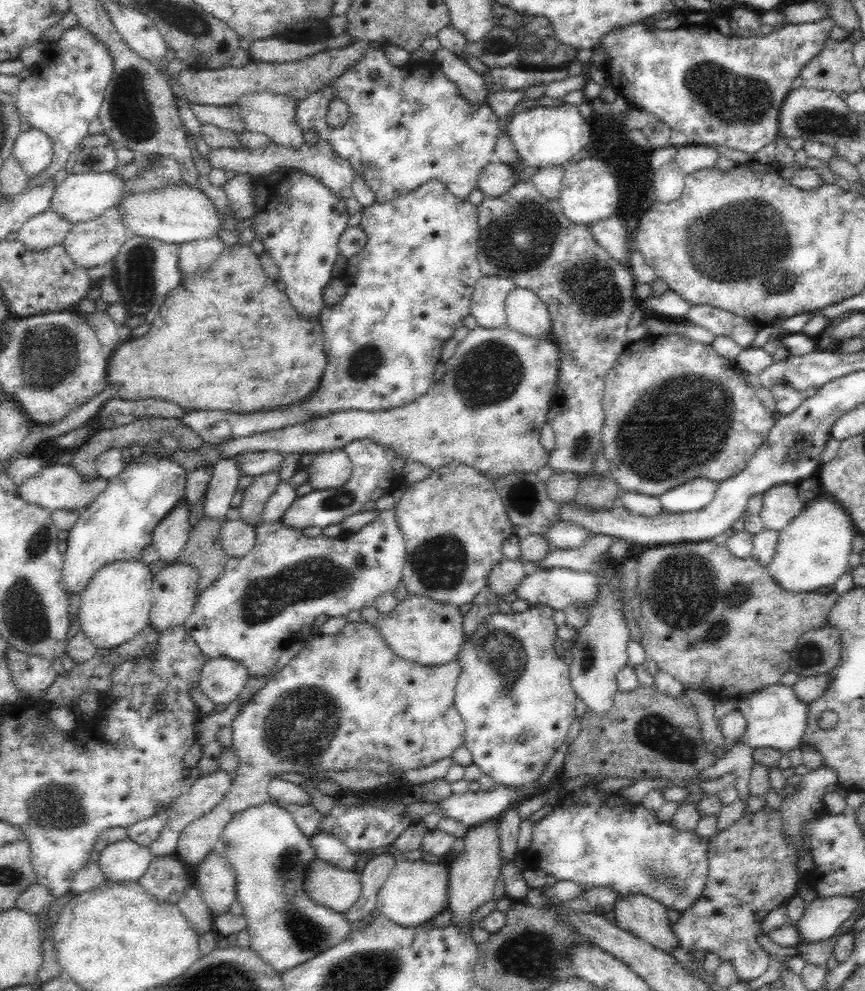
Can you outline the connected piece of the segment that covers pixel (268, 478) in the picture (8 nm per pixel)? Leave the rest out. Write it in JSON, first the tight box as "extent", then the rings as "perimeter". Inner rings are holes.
{"extent":[238,470,280,526],"perimeter":[[[279,470],[254,477],[252,484],[243,490],[243,499],[238,507],[240,518],[256,526],[259,514],[280,482]]]}

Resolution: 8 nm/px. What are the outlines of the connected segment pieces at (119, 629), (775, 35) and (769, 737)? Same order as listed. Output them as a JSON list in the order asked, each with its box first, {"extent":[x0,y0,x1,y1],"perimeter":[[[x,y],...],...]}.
[{"extent":[79,558,152,649],"perimeter":[[[144,558],[105,564],[91,576],[80,594],[79,630],[85,632],[98,649],[114,648],[132,640],[149,622],[152,585],[150,564]]]},{"extent":[592,17,836,155],"perimeter":[[[824,17],[819,21],[786,23],[765,35],[738,33],[730,37],[707,24],[669,30],[650,28],[638,21],[608,31],[592,49],[606,54],[606,79],[618,95],[636,108],[660,117],[672,129],[684,132],[690,144],[727,146],[754,155],[780,136],[781,104],[792,81],[819,54],[823,42],[830,39],[833,25],[836,24],[831,18]]]},{"extent":[729,682,807,751],"perimeter":[[[778,682],[751,692],[738,700],[737,708],[746,719],[746,730],[729,743],[741,742],[752,749],[770,747],[790,751],[800,748],[807,723],[807,703],[795,695],[791,686]]]}]

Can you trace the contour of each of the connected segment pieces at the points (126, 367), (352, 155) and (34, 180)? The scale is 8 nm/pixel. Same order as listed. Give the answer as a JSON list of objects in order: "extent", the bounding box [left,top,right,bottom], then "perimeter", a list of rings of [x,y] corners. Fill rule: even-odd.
[{"extent":[107,243,328,414],"perimeter":[[[248,243],[224,247],[223,253],[220,254],[211,267],[198,269],[193,275],[184,277],[183,281],[165,296],[164,303],[150,323],[150,329],[144,336],[132,336],[120,346],[114,348],[108,360],[107,385],[116,390],[118,399],[158,398],[167,402],[174,402],[174,404],[178,404],[186,411],[227,411],[247,414],[296,407],[309,395],[312,395],[314,390],[321,384],[321,377],[327,368],[328,360],[327,355],[324,353],[324,336],[319,317],[306,317],[306,315],[298,313],[292,307],[288,295],[286,295],[285,291],[279,290],[276,287],[276,283],[276,280],[271,279],[264,273],[259,255],[250,249]],[[260,318],[268,318],[268,324],[264,328],[258,326]]]},{"extent":[294,45,500,203],"perimeter":[[[370,45],[342,75],[300,99],[296,104],[294,119],[298,121],[303,134],[313,130],[320,140],[332,143],[332,151],[350,161],[354,174],[364,178],[365,184],[375,193],[374,202],[378,203],[407,195],[432,179],[442,181],[458,199],[468,199],[468,194],[477,188],[477,178],[482,168],[494,161],[491,158],[495,158],[495,144],[500,136],[498,119],[488,103],[470,103],[441,69],[428,72],[428,76],[426,68],[422,67],[404,73],[388,60],[386,48],[382,45]],[[372,72],[376,72],[379,78],[370,77]],[[334,98],[343,100],[349,108],[348,120],[336,128],[327,124],[328,106]]]},{"extent":[14,24,113,189],"perimeter":[[[77,24],[65,30],[62,38],[50,42],[43,51],[43,59],[29,71],[30,75],[19,82],[14,93],[15,105],[23,120],[50,137],[53,158],[44,172],[28,178],[24,189],[52,179],[58,170],[65,168],[68,156],[89,136],[89,124],[98,116],[113,62],[105,44]]]}]

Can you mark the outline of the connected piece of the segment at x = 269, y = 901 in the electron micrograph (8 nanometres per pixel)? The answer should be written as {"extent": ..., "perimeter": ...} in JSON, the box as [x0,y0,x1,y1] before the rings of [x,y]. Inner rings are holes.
{"extent":[213,803,351,973],"perimeter":[[[272,803],[258,804],[238,812],[226,824],[222,835],[214,846],[213,852],[220,854],[234,869],[236,876],[236,901],[243,906],[246,930],[249,933],[249,949],[272,969],[282,973],[318,956],[320,952],[336,946],[347,939],[351,924],[343,913],[316,904],[304,891],[304,878],[308,866],[316,860],[316,852],[311,837],[304,835],[296,825],[290,812]]]}

